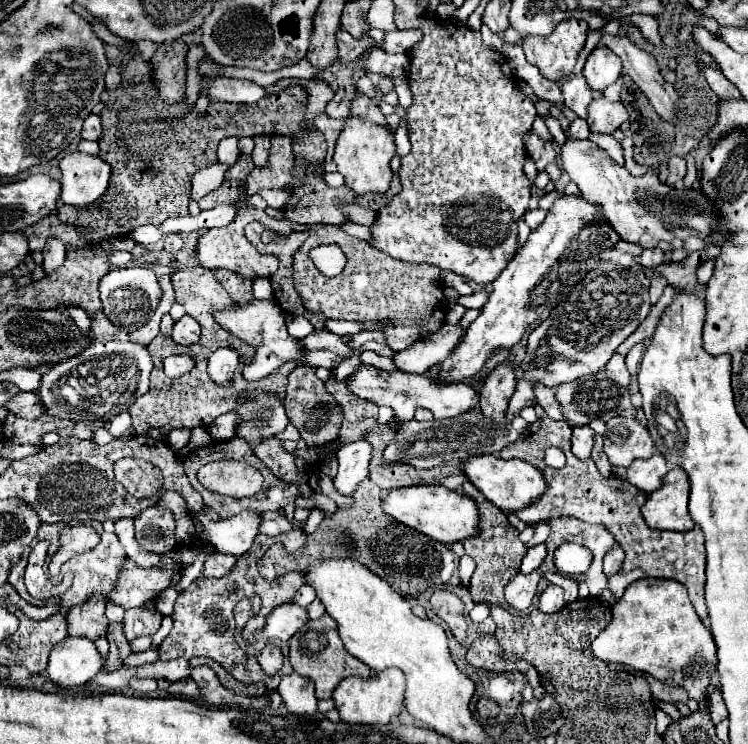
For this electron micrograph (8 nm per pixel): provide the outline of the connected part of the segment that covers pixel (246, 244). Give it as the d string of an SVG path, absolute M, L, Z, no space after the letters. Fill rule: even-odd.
M240 207L232 223L220 229L208 229L200 235L196 243L196 261L202 267L208 269L228 269L234 273L240 273L244 277L256 279L256 277L272 277L278 271L276 255L262 255L244 235L244 227L254 221L261 222L263 209Z

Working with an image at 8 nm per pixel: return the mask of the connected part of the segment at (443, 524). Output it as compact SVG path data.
M416 485L416 487L400 487L384 493L382 509L386 515L394 517L398 523L408 525L440 543L456 543L480 533L478 529L478 505L464 493L444 489L440 485Z

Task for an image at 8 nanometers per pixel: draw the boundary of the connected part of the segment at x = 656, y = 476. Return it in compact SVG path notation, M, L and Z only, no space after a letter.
M652 455L646 461L634 461L628 467L628 475L626 479L636 485L638 489L652 493L656 491L660 485L664 485L664 475L668 473L668 465L666 459L662 455Z

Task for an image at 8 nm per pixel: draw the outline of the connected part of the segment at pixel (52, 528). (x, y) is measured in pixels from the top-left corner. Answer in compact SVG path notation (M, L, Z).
M42 523L40 531L38 531L38 541L40 539L52 539L52 545L56 545L58 543L58 531L60 531L60 527L62 525L46 525L46 523Z

